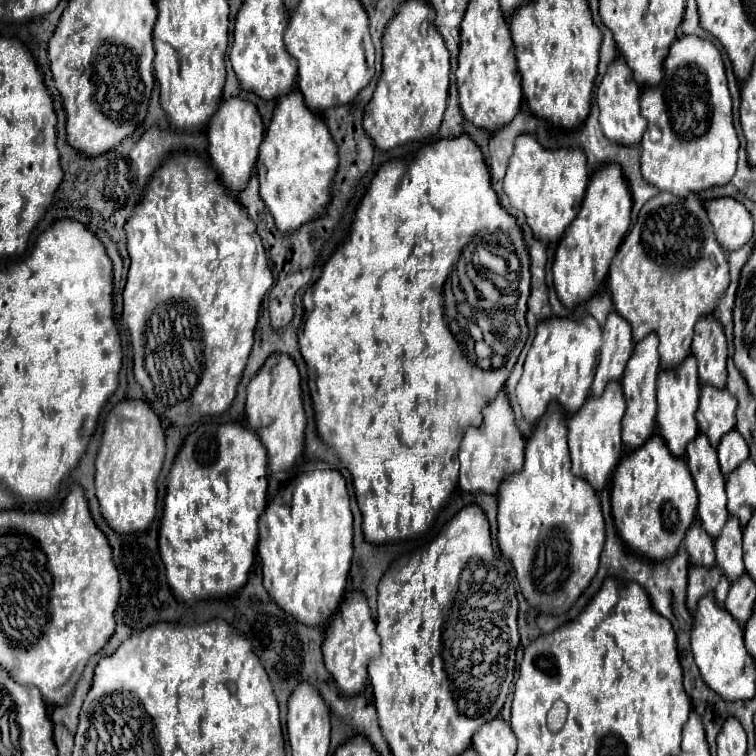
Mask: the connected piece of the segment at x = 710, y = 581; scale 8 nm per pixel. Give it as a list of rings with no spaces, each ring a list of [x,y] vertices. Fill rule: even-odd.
[[[692,565],[688,571],[688,609],[696,611],[696,603],[708,593],[712,593],[716,603],[724,607],[728,587],[730,587],[730,581],[718,567],[706,569],[706,567]]]

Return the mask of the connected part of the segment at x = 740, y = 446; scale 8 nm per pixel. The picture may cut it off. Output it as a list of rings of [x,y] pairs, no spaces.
[[[732,429],[728,435],[724,435],[722,443],[718,445],[718,463],[722,475],[730,475],[746,459],[748,459],[748,445],[744,443],[742,435],[736,429]]]

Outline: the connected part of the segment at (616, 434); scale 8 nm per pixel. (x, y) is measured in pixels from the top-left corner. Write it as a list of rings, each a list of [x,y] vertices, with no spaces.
[[[620,381],[608,383],[602,397],[588,397],[586,403],[568,419],[568,447],[572,457],[572,475],[586,479],[596,491],[600,491],[622,455],[622,417],[626,413],[626,401]]]

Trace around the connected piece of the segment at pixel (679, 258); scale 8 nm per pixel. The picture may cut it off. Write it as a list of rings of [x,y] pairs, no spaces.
[[[658,193],[652,197],[638,213],[634,227],[620,245],[618,255],[612,261],[608,275],[608,289],[612,291],[612,301],[616,311],[632,325],[632,335],[636,341],[644,339],[648,333],[660,337],[660,369],[670,371],[680,365],[684,357],[690,355],[690,343],[694,337],[694,325],[700,317],[710,315],[720,301],[720,295],[728,289],[728,259],[714,243],[712,223],[706,215],[702,201],[696,195],[686,199]]]

